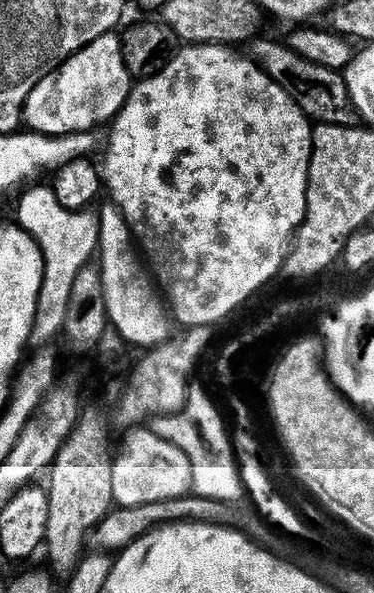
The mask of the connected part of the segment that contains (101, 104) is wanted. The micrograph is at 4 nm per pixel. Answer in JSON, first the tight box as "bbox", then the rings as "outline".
{"bbox":[22,31,133,135],"outline":[[[112,31],[93,39],[85,47],[81,47],[72,53],[53,75],[48,75],[43,80],[37,82],[33,91],[23,104],[22,120],[28,130],[40,134],[60,135],[67,133],[81,133],[94,130],[94,125],[110,122],[119,108],[125,103],[125,99],[131,93],[133,78],[125,67],[123,58],[123,43],[118,32]]]}

